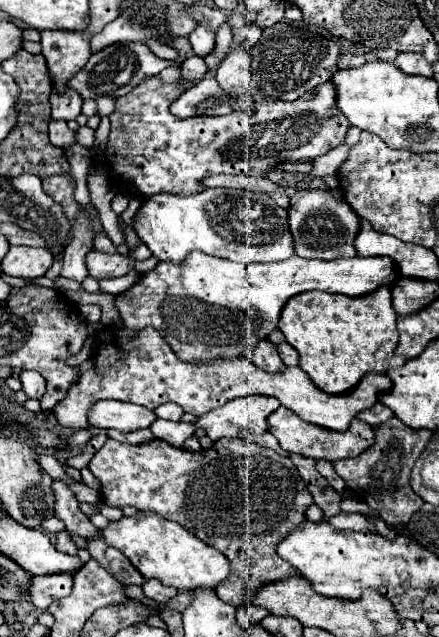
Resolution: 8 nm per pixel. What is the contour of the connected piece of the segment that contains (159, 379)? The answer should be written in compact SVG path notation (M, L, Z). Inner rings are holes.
M109 324L95 334L93 346L93 354L79 366L77 382L69 386L65 398L59 400L51 410L61 426L75 430L89 428L87 412L91 404L101 398L139 404L147 410L155 410L165 402L175 402L185 412L191 412L199 418L205 412L223 406L233 398L263 394L275 396L285 408L289 408L309 424L317 424L335 432L345 432L357 412L371 408L379 400L379 394L391 388L391 380L387 380L385 374L377 372L369 372L365 378L359 380L357 388L345 394L327 394L321 392L305 376L305 372L301 372L299 366L285 368L283 372L265 372L257 368L249 356L217 358L203 364L183 362L153 326L135 330L135 336L129 336L123 328Z

